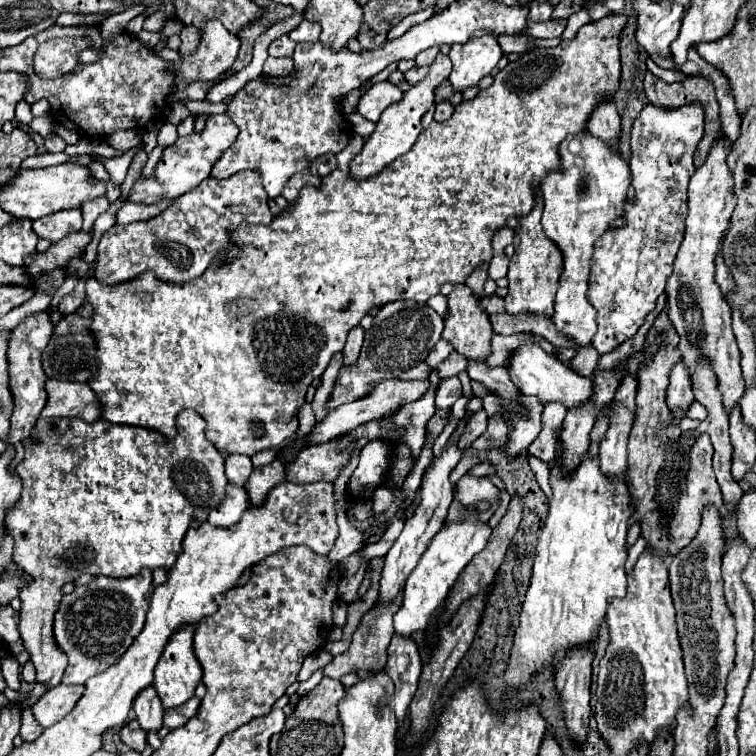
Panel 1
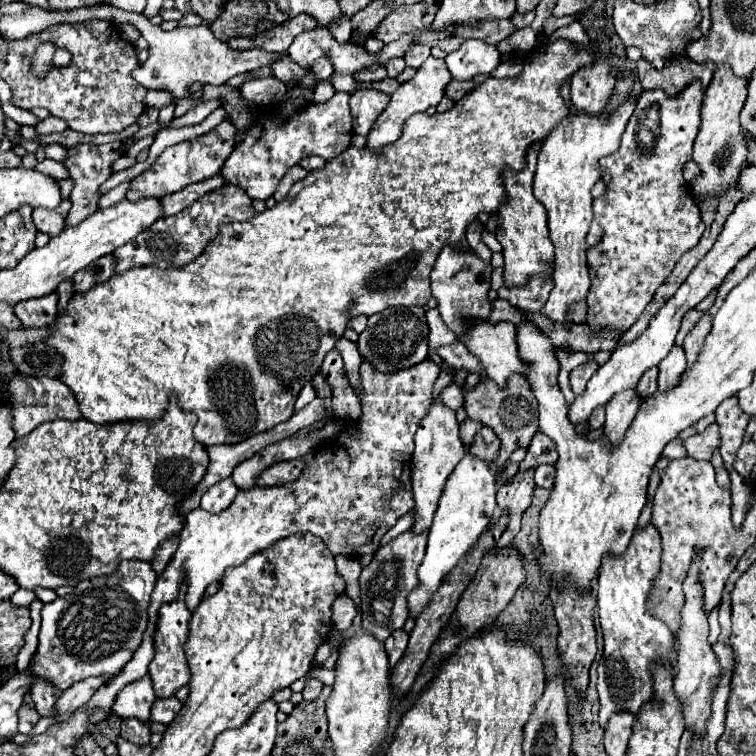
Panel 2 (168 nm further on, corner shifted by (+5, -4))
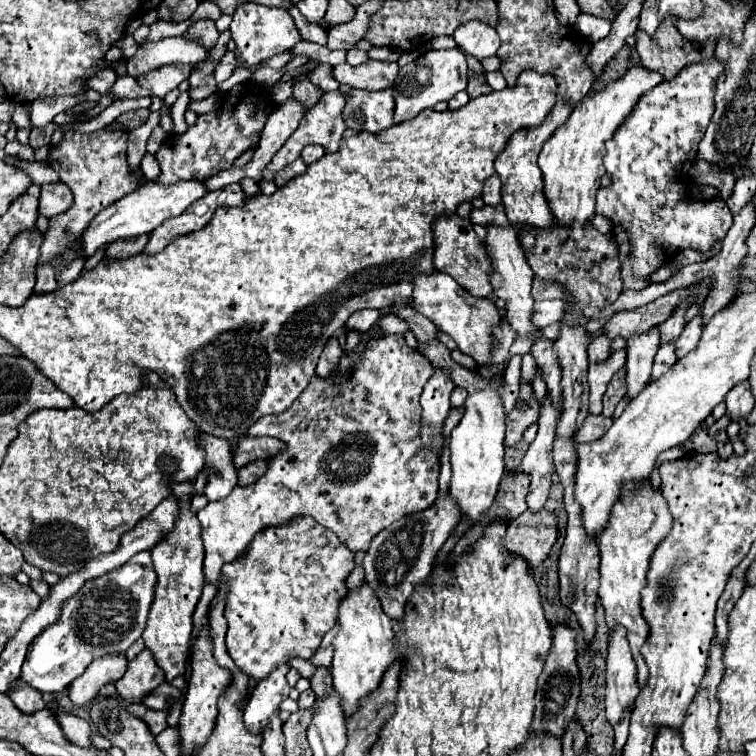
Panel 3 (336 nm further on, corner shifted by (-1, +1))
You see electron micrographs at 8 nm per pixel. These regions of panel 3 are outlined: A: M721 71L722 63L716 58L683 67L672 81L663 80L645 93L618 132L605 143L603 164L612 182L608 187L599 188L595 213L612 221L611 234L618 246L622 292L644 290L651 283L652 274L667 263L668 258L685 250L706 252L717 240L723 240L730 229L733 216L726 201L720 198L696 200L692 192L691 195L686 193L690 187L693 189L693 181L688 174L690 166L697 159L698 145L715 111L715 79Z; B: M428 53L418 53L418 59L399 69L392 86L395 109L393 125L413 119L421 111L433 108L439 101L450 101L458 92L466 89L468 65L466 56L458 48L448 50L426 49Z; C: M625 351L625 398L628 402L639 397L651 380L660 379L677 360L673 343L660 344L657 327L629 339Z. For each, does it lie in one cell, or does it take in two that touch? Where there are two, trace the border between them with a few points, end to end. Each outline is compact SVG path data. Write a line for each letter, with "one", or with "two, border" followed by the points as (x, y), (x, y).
A: one
B: one
C: two, border (661, 346), (655, 352), (650, 372), (651, 379)

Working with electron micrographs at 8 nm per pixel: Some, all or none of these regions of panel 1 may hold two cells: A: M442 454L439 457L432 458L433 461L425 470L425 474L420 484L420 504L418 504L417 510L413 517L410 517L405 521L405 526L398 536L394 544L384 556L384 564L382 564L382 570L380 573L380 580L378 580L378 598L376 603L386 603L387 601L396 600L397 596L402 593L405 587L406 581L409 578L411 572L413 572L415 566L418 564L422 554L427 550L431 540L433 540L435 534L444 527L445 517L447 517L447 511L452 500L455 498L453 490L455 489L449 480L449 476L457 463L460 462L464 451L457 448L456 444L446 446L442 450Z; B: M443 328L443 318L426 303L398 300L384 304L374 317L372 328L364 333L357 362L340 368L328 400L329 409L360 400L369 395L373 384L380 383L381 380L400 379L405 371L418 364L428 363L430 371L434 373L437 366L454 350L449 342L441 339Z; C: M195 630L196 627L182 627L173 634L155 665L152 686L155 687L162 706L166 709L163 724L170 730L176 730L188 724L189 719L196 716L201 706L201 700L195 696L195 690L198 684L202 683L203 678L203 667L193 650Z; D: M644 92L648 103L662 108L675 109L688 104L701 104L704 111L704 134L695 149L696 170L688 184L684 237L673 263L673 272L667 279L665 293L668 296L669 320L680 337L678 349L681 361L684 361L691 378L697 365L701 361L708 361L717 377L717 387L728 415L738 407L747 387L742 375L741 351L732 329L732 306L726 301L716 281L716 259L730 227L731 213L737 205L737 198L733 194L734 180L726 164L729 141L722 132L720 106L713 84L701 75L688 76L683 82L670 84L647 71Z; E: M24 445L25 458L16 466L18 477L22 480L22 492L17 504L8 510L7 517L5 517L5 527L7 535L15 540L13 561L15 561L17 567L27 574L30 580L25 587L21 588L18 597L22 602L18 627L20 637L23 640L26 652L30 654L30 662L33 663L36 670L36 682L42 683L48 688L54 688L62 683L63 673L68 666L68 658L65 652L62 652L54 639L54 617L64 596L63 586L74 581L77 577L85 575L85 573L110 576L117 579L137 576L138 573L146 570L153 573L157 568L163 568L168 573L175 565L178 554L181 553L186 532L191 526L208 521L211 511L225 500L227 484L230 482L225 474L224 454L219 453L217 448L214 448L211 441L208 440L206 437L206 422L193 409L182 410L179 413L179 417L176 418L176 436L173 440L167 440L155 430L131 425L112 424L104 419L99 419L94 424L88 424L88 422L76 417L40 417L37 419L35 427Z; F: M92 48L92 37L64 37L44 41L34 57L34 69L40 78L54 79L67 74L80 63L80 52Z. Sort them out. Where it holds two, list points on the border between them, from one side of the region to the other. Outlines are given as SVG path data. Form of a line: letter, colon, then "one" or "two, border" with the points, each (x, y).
A: one
B: two, border (440, 339), (430, 349), (424, 359), (425, 362)
C: two, border (194, 696), (180, 704), (166, 710)
D: two, border (725, 139), (719, 139), (708, 151), (704, 161), (696, 167)
E: one
F: one

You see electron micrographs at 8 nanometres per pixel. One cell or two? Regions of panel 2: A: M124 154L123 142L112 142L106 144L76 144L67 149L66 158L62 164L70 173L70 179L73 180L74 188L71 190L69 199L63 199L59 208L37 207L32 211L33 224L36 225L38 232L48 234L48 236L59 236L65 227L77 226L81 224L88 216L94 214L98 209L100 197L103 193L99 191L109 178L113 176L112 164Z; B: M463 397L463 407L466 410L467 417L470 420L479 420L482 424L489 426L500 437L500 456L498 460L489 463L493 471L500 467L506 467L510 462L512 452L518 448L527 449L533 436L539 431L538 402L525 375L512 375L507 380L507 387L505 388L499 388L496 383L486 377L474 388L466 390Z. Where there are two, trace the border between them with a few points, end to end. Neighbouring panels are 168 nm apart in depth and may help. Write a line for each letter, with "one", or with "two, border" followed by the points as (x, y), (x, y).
A: two, border (69, 198), (70, 207), (66, 214), (65, 226)
B: one

